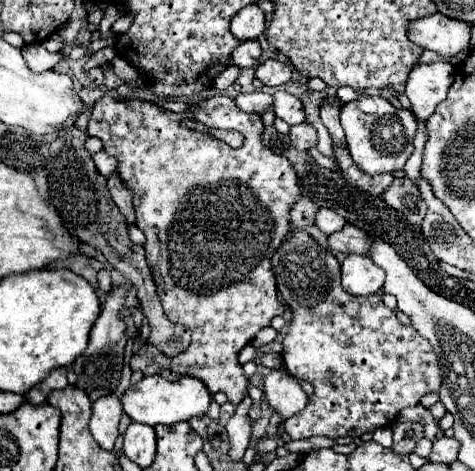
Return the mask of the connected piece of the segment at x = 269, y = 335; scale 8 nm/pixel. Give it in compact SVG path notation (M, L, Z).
M268 326L268 328L262 328L262 330L256 334L256 338L252 340L252 344L254 344L254 346L264 346L264 344L274 342L276 336L278 336L278 332L276 332L272 326Z

